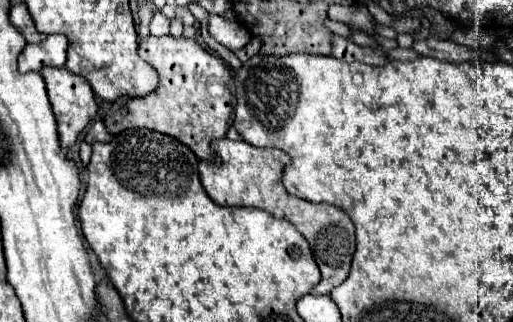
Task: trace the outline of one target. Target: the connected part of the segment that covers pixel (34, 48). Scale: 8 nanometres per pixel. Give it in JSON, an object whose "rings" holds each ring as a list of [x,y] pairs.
{"rings":[[[62,34],[46,36],[42,44],[26,44],[26,48],[18,56],[18,70],[38,72],[44,66],[64,66],[66,48],[68,48],[68,40]]]}

